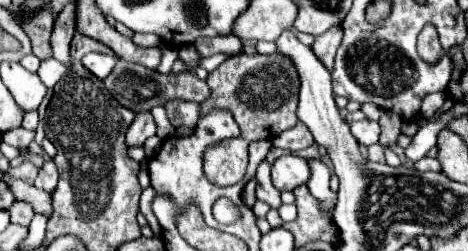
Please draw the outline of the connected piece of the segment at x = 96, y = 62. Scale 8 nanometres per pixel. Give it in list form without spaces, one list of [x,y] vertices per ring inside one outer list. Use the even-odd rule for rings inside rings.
[[[90,52],[90,54],[86,54],[86,56],[82,58],[82,64],[84,64],[94,76],[98,76],[100,80],[104,80],[104,78],[112,72],[112,68],[114,68],[114,64],[116,64],[116,58],[114,58],[114,56],[106,56],[106,54]]]

